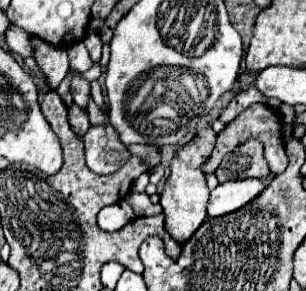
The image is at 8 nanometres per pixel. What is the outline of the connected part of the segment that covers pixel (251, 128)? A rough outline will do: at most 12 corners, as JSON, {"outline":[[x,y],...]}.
{"outline":[[263,103],[247,107],[217,135],[203,163],[215,173],[223,157],[255,137],[275,175],[287,169],[283,119]]}

